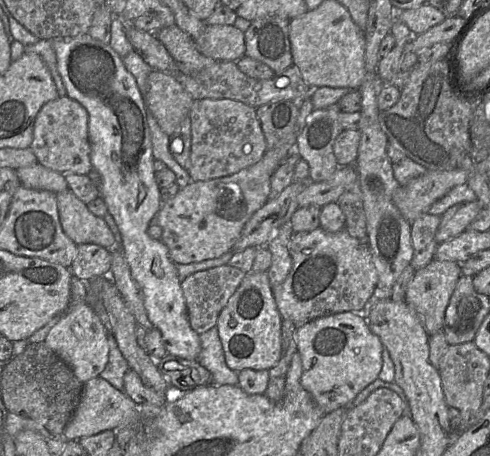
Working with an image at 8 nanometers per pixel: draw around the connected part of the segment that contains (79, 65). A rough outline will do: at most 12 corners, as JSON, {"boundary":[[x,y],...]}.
{"boundary":[[89,33],[52,40],[99,192],[167,353],[197,360],[144,96]]}

